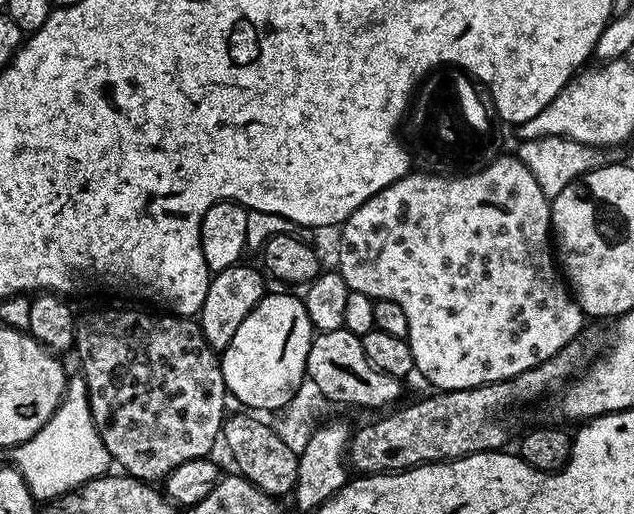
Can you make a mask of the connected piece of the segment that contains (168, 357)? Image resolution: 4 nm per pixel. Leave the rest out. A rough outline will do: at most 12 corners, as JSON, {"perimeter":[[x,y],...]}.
{"perimeter":[[92,311],[74,355],[121,472],[211,456],[220,355],[195,318]]}

